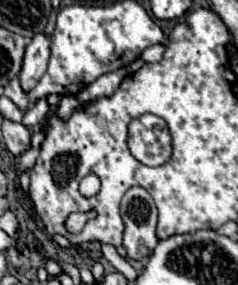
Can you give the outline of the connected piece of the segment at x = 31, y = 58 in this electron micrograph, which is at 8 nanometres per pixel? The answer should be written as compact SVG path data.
M37 34L25 50L23 68L19 74L21 88L25 92L29 92L39 82L39 78L45 74L47 62L49 62L49 38L45 34Z

